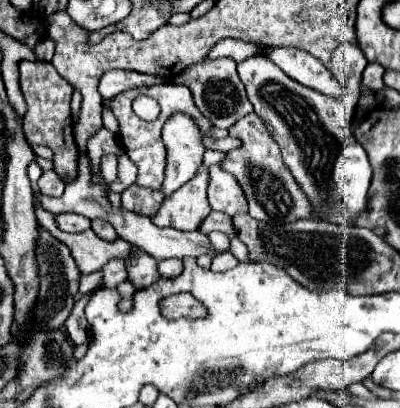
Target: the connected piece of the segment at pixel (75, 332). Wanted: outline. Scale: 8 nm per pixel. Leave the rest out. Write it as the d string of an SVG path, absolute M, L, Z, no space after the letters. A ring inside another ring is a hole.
M92 292L84 294L84 296L74 304L68 320L64 322L64 324L66 324L66 330L68 330L70 338L76 342L76 346L80 346L80 344L88 338L88 322L86 322L86 316L84 316L84 308L86 308L90 296L92 296Z

